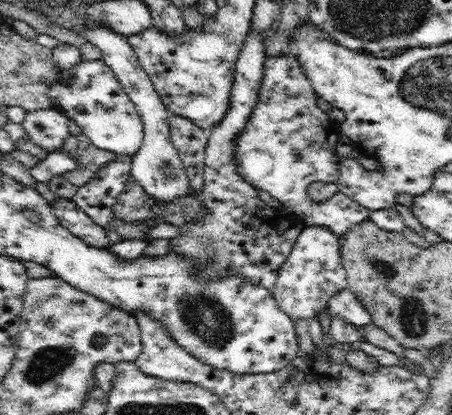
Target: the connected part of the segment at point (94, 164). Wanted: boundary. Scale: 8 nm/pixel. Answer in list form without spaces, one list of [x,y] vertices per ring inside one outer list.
[[[83,132],[77,135],[70,134],[66,141],[63,141],[63,145],[59,147],[59,151],[71,154],[77,160],[76,169],[67,171],[62,176],[78,188],[89,183],[102,167],[117,157],[113,151],[99,149],[93,145]]]

